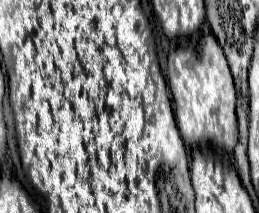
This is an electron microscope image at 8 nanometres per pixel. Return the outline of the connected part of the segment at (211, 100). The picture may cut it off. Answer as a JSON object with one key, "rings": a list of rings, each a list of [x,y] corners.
{"rings":[[[205,32],[195,46],[173,50],[169,54],[167,80],[173,94],[175,120],[185,144],[211,142],[219,148],[223,146],[225,152],[231,152],[237,144],[237,90],[227,66],[227,58],[219,42],[215,42],[215,36]]]}

